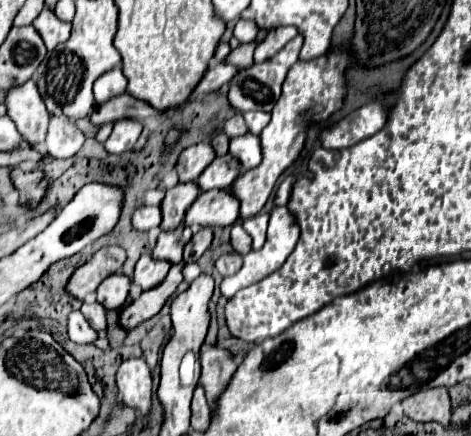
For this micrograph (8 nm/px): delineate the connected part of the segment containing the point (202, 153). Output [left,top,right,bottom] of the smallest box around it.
[176,143,216,183]

